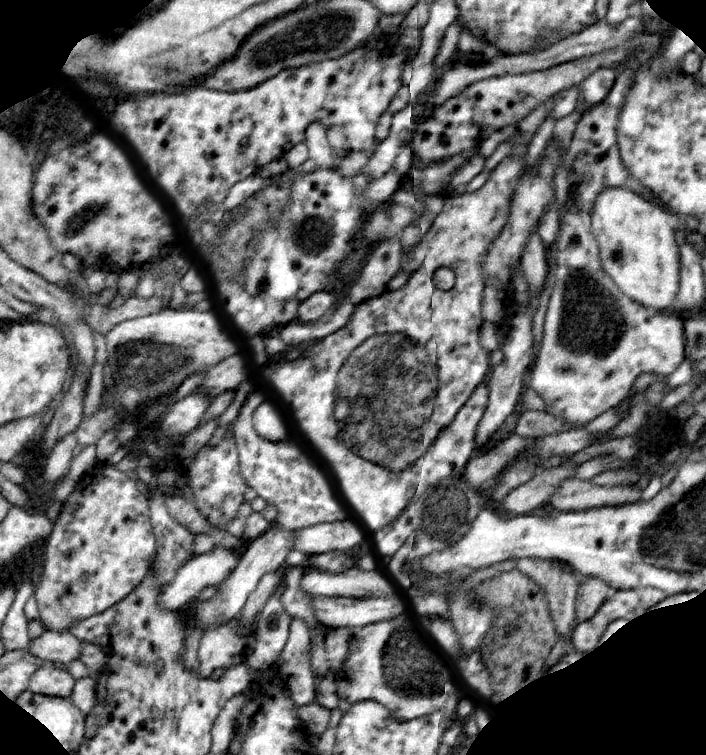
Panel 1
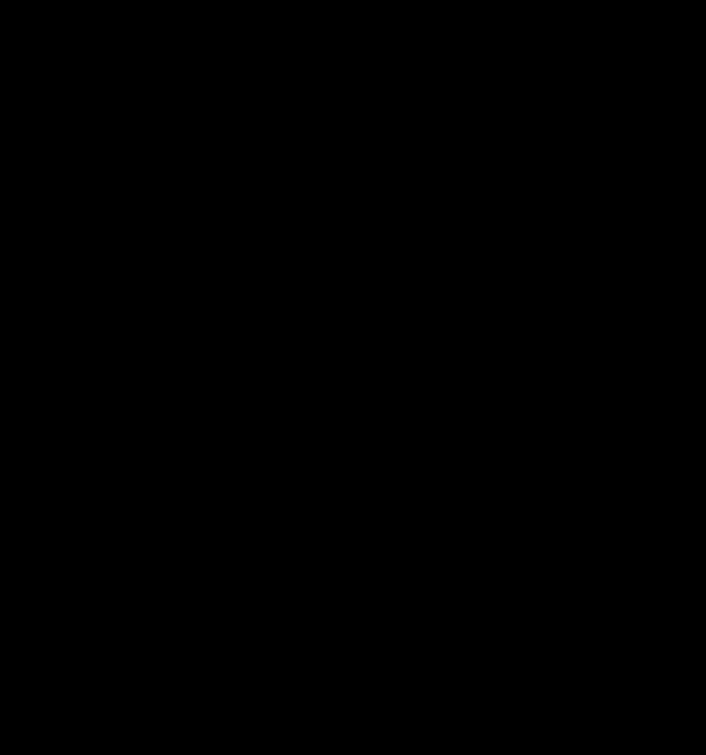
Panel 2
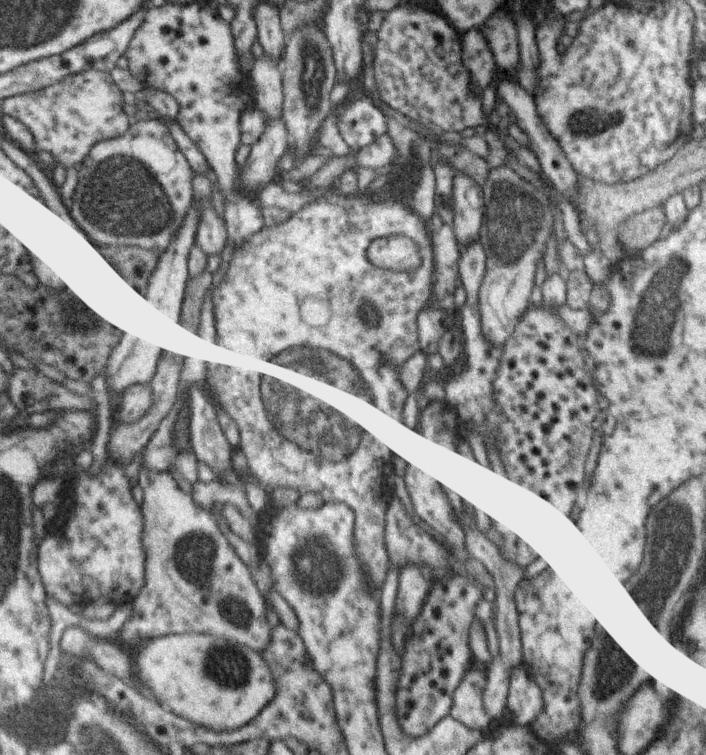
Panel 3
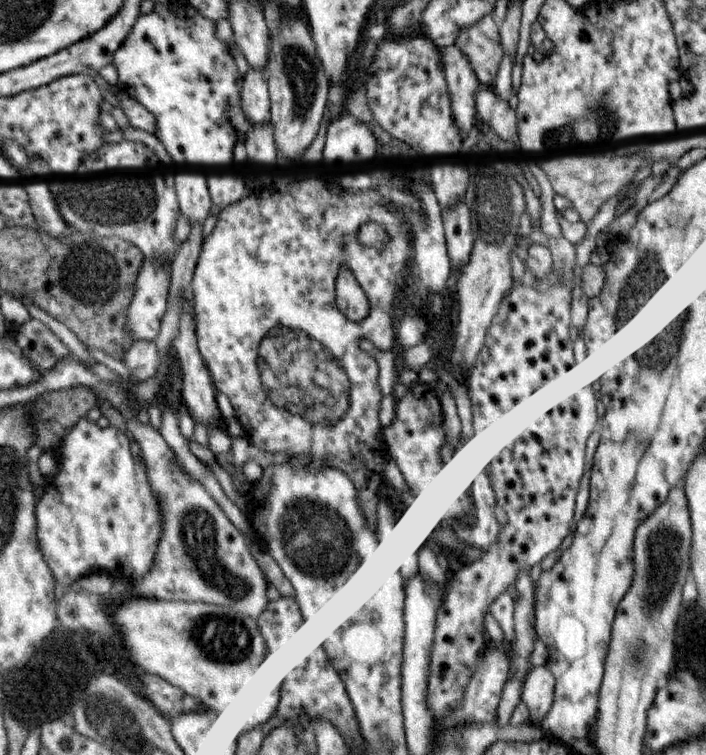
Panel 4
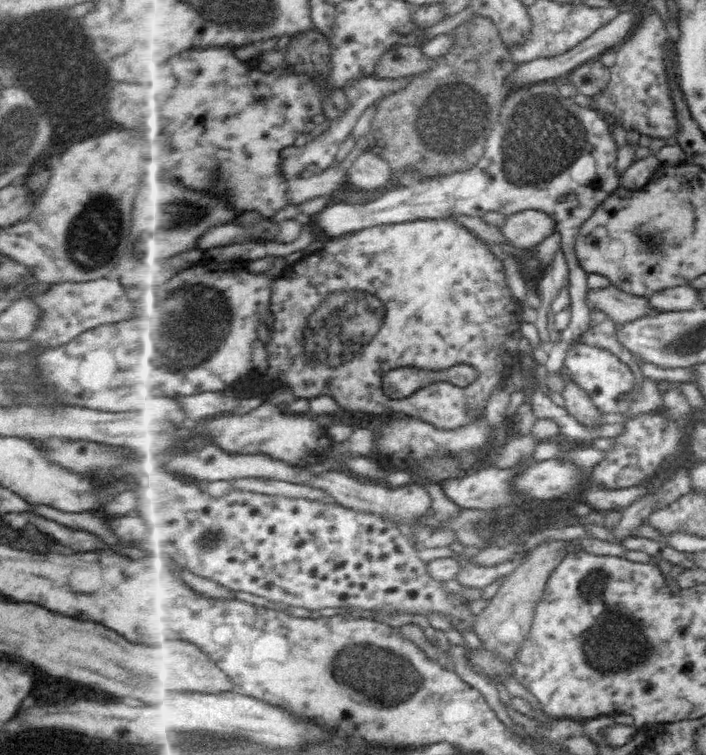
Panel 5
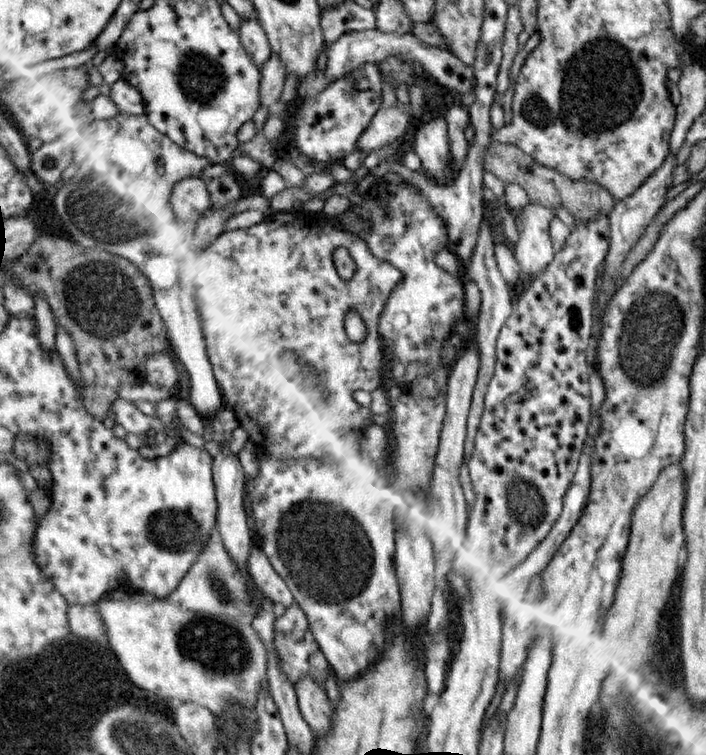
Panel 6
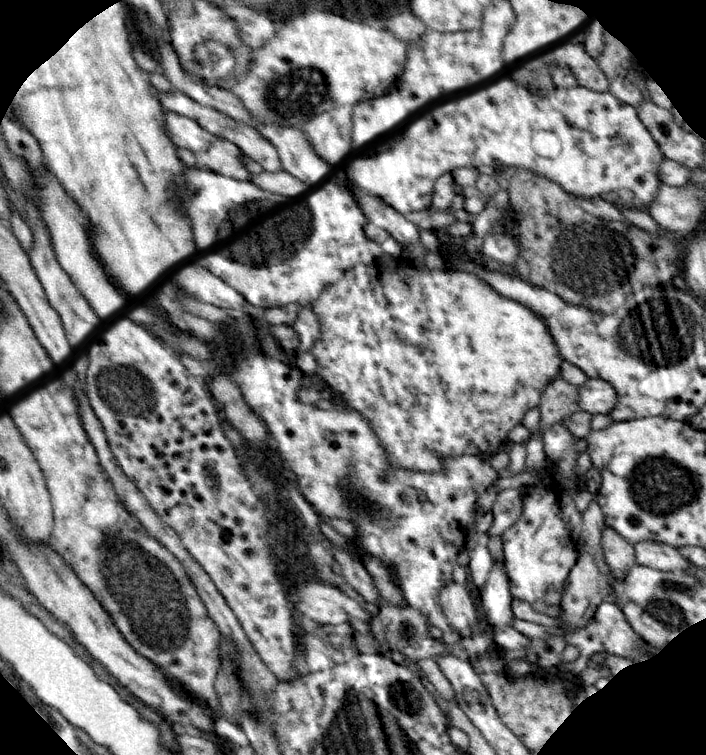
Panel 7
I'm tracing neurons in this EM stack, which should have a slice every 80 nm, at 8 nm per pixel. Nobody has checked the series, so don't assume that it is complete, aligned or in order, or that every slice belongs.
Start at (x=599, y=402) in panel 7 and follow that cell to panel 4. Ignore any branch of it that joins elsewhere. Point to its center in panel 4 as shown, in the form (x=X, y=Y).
(x=193, y=201)

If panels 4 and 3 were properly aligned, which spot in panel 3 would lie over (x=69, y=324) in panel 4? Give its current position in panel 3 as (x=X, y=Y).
(x=60, y=363)

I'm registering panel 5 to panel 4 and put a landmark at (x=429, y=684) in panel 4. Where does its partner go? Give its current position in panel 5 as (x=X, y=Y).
(x=51, y=432)

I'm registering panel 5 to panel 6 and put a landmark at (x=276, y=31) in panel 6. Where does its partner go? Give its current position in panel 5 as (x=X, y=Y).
(x=698, y=321)

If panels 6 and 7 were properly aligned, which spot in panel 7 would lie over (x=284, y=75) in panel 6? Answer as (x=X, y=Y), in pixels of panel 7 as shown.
(x=602, y=545)

